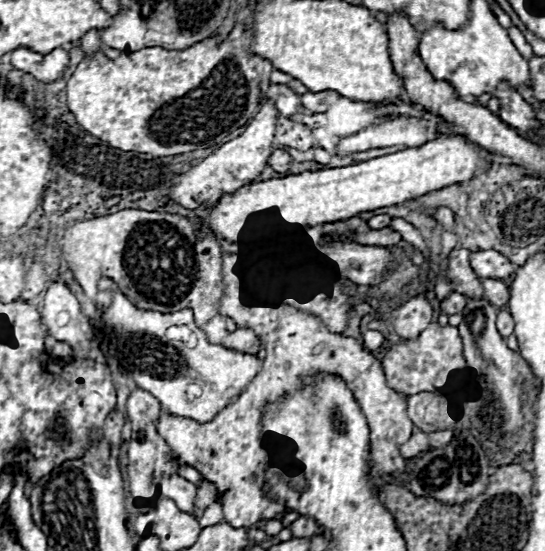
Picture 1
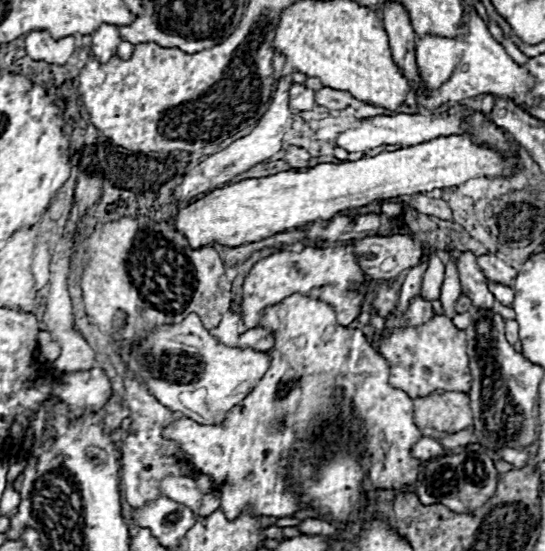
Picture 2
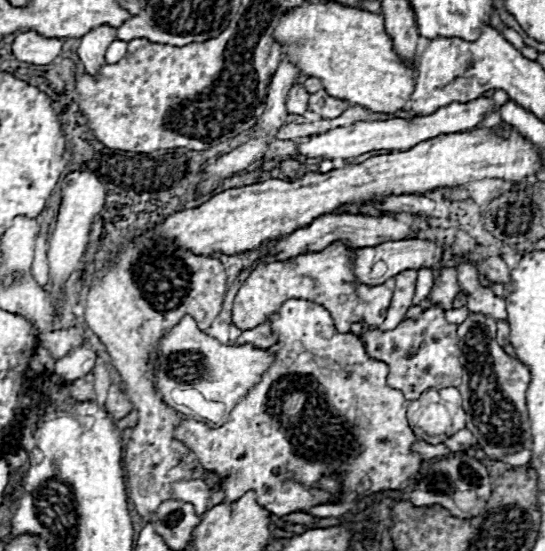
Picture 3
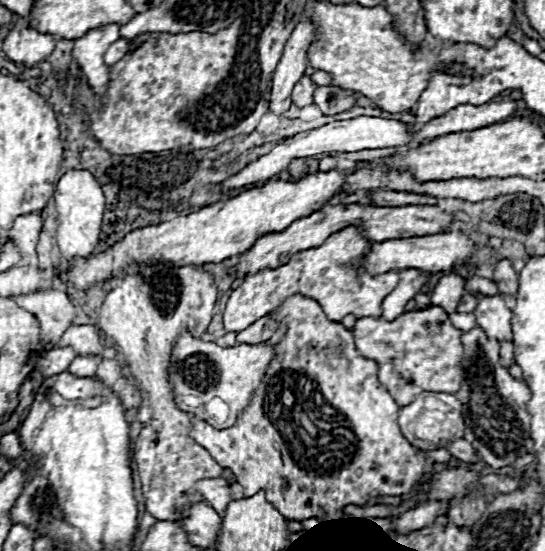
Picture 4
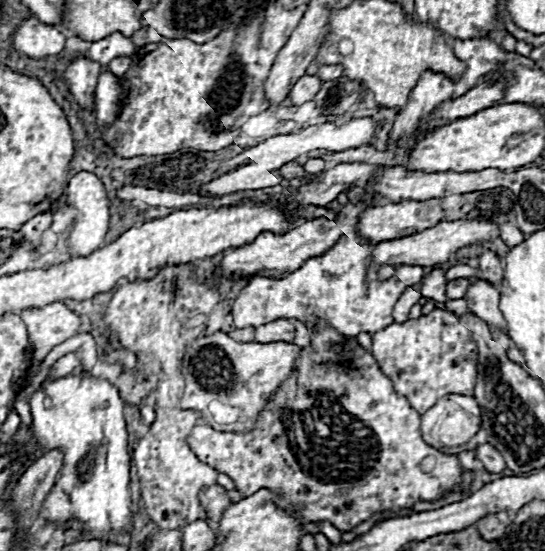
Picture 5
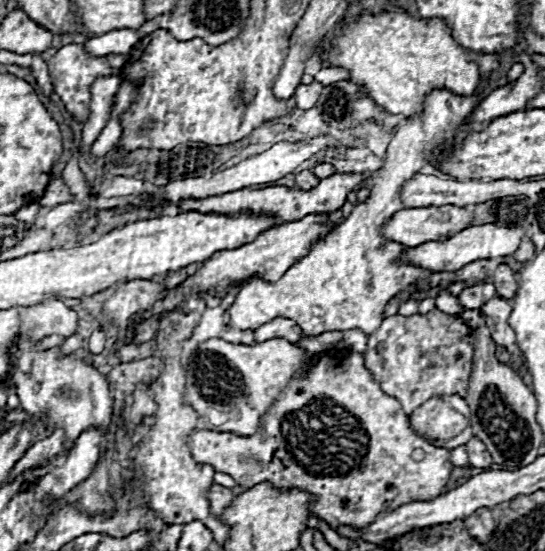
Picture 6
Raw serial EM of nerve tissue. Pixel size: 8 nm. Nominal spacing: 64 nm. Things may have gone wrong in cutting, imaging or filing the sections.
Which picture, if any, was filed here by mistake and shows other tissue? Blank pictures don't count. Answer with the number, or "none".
none

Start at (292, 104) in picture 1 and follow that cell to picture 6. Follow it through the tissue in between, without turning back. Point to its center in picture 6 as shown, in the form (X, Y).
(307, 96)

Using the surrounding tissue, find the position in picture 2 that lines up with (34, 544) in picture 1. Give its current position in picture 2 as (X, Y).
(26, 539)

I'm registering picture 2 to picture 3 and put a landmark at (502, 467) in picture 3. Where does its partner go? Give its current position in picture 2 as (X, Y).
(509, 468)

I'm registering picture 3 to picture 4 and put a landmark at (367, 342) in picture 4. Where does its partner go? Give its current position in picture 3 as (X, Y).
(376, 348)

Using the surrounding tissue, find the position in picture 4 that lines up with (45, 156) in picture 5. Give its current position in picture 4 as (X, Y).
(32, 154)

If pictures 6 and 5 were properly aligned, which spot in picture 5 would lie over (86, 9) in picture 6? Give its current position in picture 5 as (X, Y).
(93, 11)

